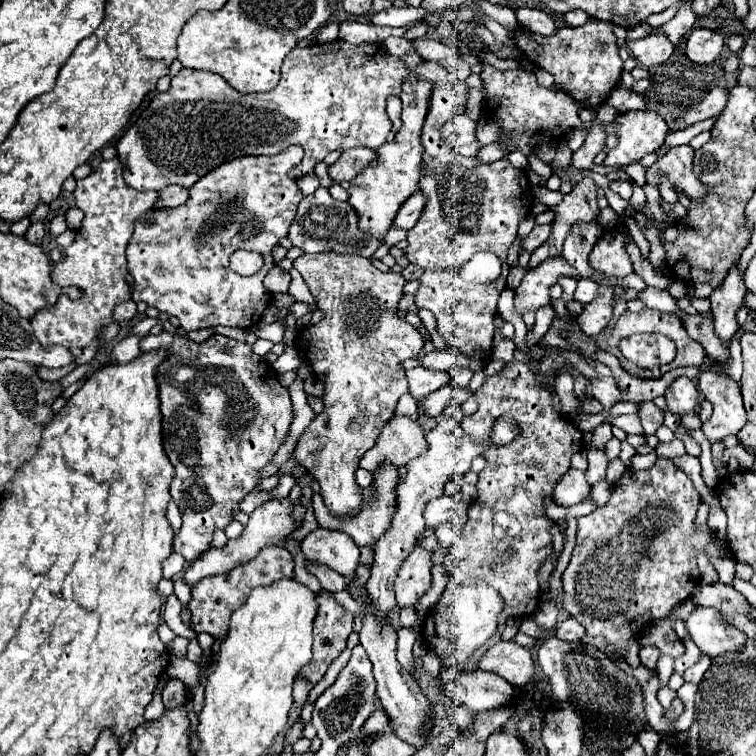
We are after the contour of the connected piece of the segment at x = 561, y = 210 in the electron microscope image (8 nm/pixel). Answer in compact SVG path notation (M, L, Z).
M590 176L574 184L570 194L564 194L564 200L554 208L554 230L550 238L532 252L530 268L538 266L550 256L562 256L562 242L568 236L574 222L596 222L598 220L598 204L596 204L596 184Z

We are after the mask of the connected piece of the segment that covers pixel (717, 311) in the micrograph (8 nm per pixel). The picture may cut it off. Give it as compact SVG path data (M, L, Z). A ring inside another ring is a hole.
M736 262L720 288L716 288L710 294L712 302L712 312L714 312L714 330L718 338L730 340L734 332L738 330L736 322L736 312L744 304L744 298L748 294L748 288L744 284L744 276L740 274L740 264Z

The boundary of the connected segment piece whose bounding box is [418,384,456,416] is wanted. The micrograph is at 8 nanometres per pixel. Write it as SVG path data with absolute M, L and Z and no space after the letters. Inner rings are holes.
M446 384L446 386L442 386L440 390L436 390L436 392L432 392L430 396L426 396L422 402L418 402L418 406L422 406L428 416L440 416L440 412L444 410L444 406L450 404L454 388L456 388L456 386Z

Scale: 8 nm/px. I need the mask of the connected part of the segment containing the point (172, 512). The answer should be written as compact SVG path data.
M168 502L168 520L170 520L170 524L172 524L174 534L178 534L178 532L180 532L180 526L182 526L182 520L180 520L178 506L174 506L174 502Z

